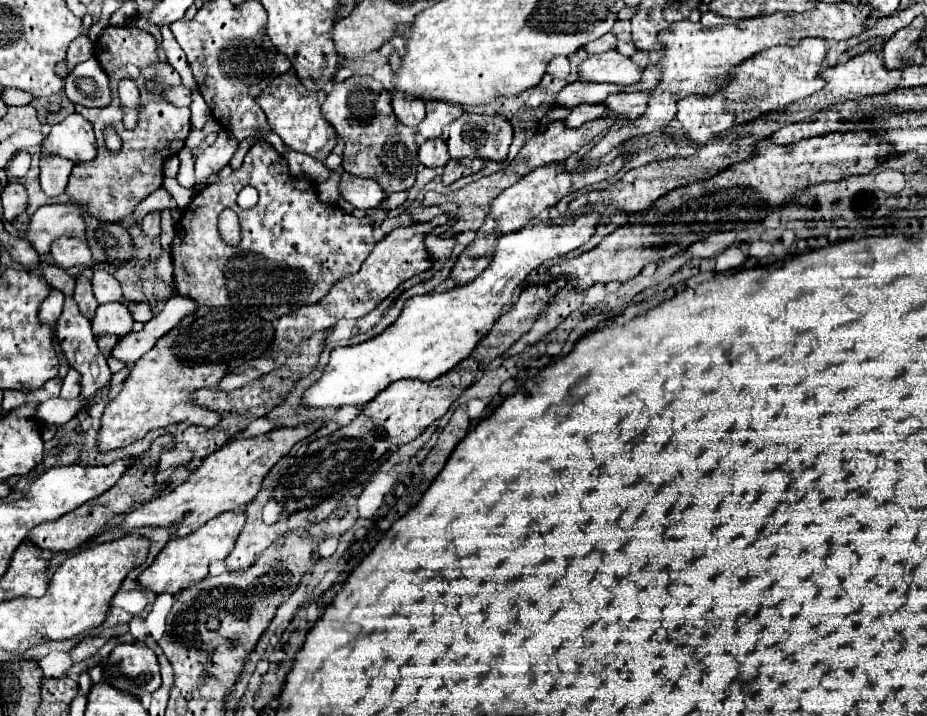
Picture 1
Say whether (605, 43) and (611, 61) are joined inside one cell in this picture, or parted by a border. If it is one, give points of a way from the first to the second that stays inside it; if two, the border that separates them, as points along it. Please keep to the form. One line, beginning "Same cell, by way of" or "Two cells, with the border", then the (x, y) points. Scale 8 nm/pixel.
Two cells, with the border (589, 55), (609, 52), (609, 50), (615, 49)

